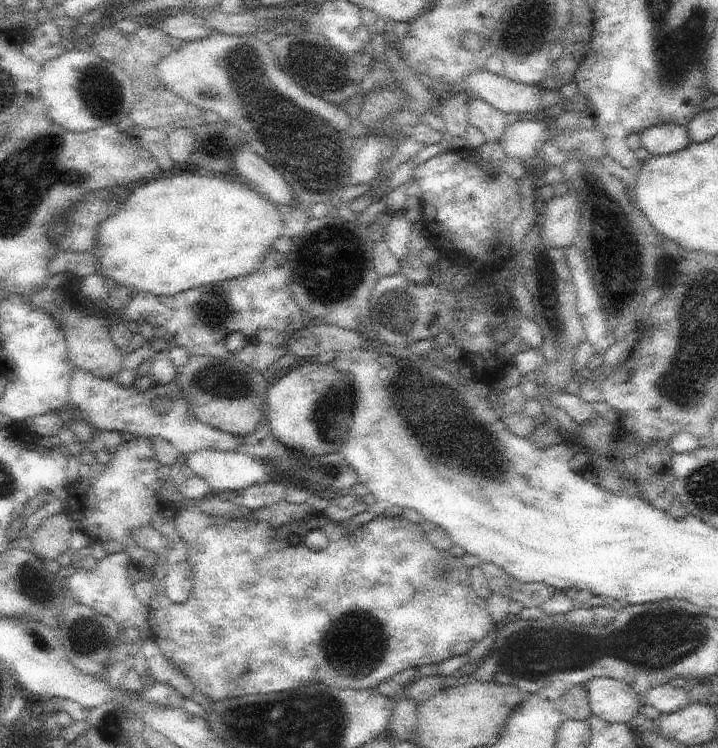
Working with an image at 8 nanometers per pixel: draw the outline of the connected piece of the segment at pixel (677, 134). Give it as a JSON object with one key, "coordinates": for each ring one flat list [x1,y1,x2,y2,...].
{"coordinates":[[665,123,640,131,640,147,653,155,678,154,694,142,688,126]]}

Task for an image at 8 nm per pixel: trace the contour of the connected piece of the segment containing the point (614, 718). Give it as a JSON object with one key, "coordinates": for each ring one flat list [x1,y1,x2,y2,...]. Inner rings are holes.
{"coordinates":[[600,677,586,682,585,686,592,715,610,724,631,724,642,710,636,692,622,680]]}

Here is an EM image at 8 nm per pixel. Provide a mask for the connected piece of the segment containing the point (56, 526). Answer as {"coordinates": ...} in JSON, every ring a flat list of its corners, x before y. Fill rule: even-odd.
{"coordinates":[[67,510,46,518,32,534,32,548,38,558,57,561,64,553,71,551,71,534,78,526]]}

